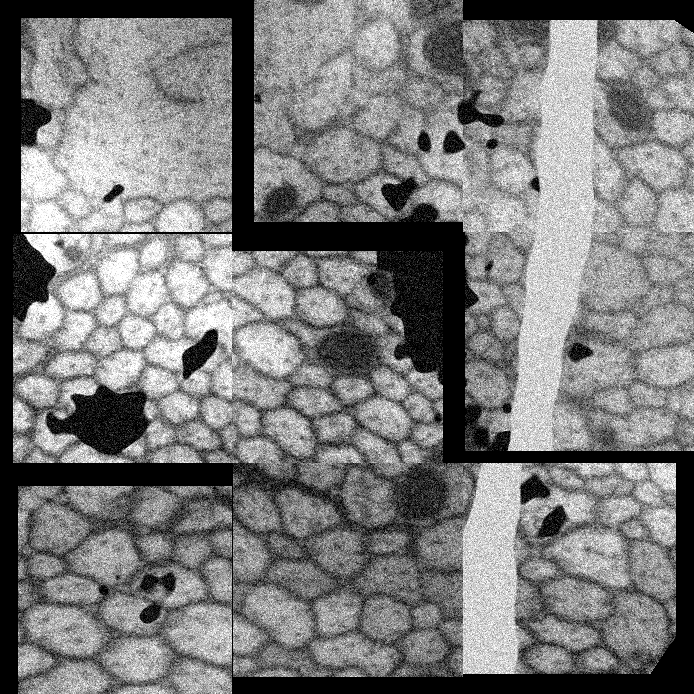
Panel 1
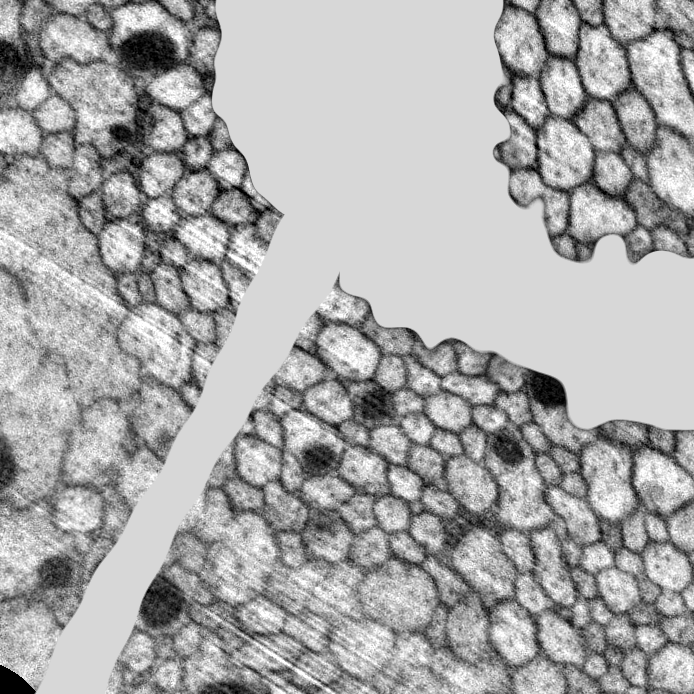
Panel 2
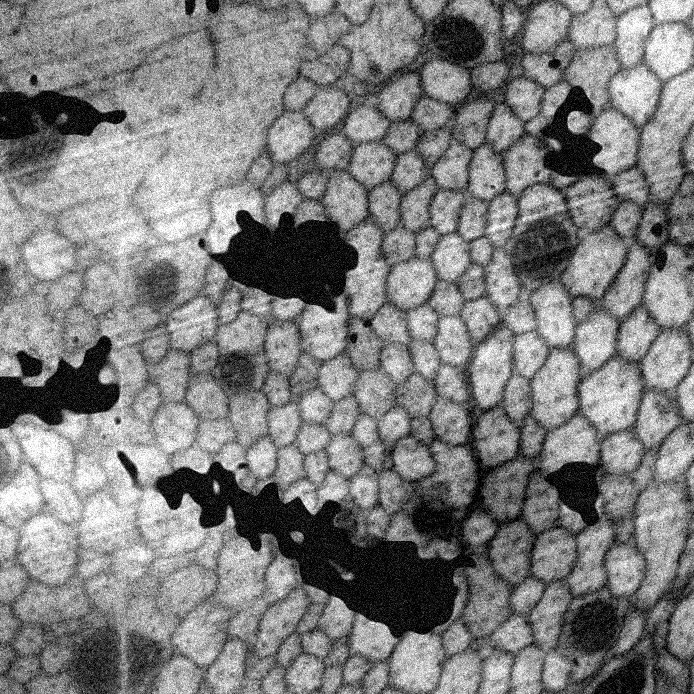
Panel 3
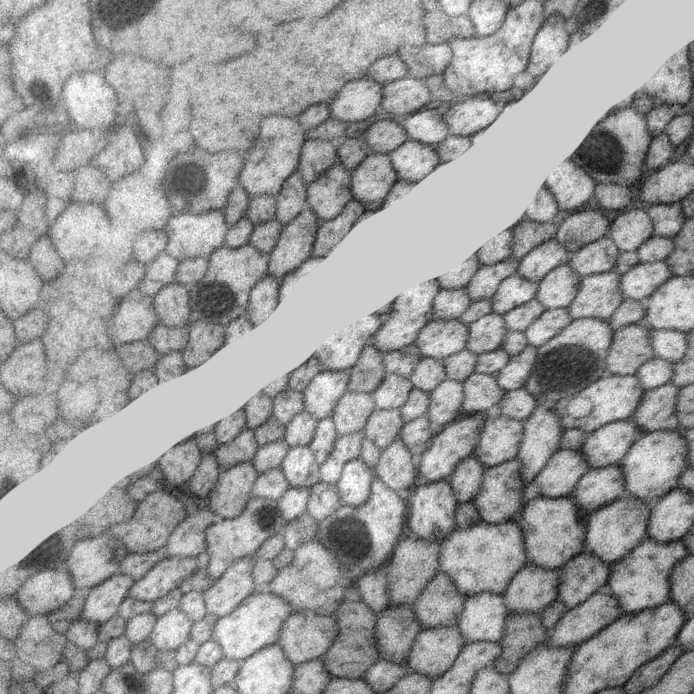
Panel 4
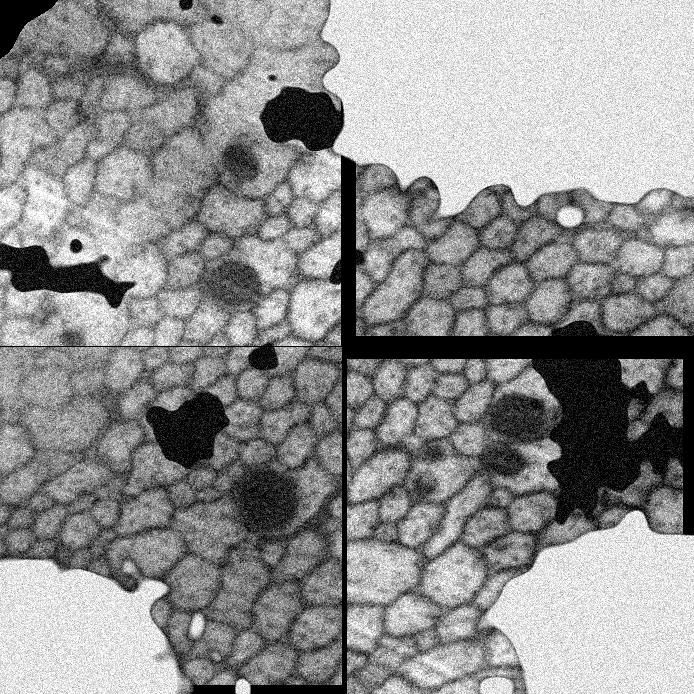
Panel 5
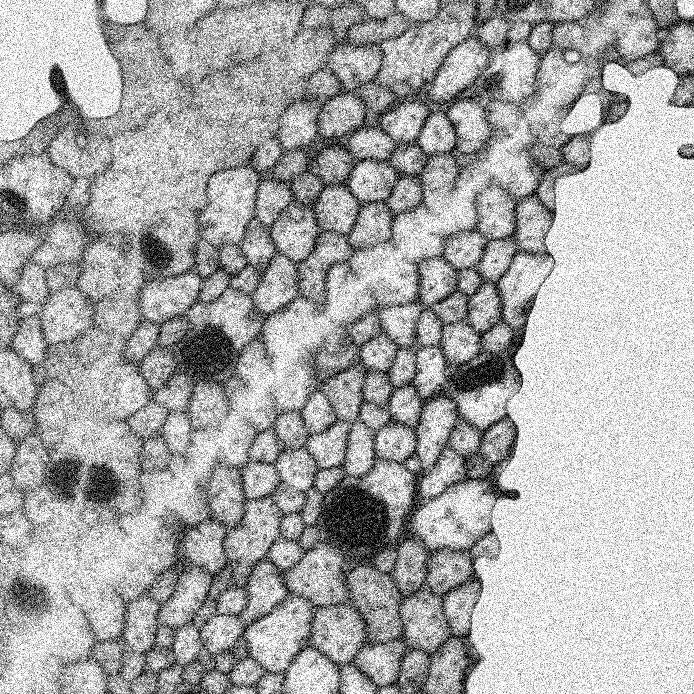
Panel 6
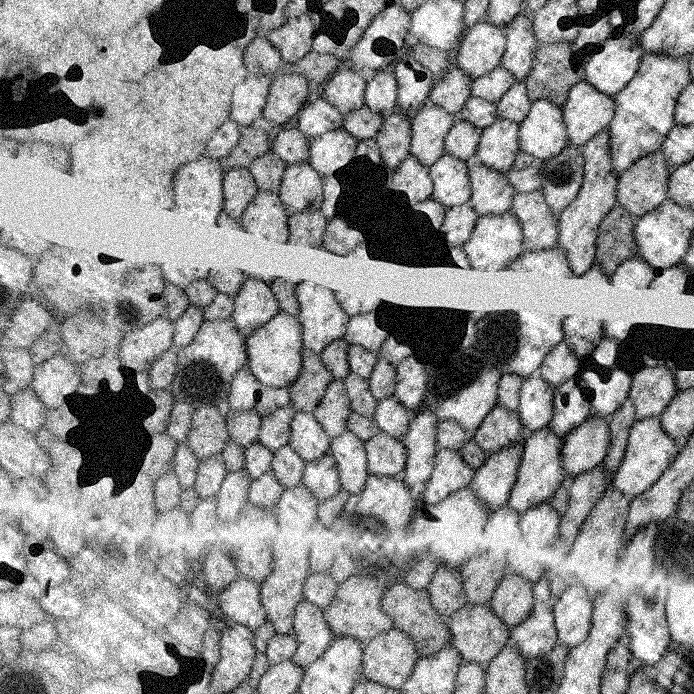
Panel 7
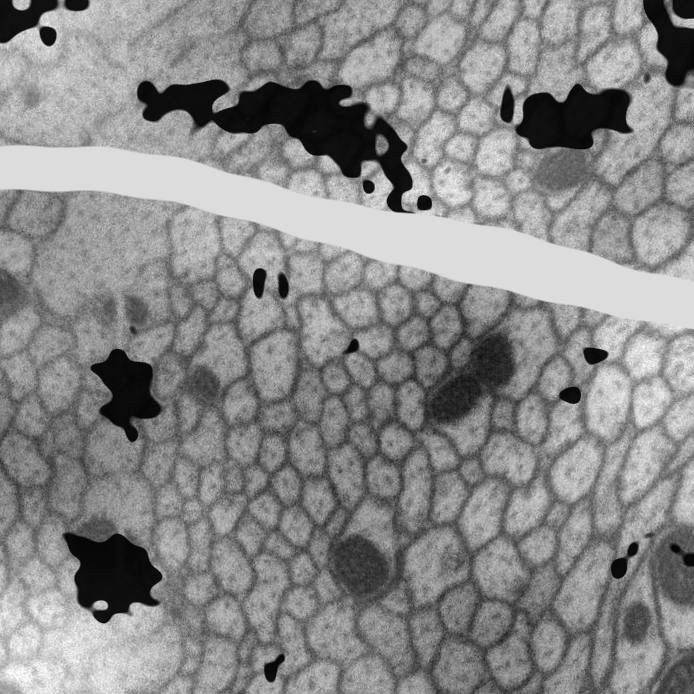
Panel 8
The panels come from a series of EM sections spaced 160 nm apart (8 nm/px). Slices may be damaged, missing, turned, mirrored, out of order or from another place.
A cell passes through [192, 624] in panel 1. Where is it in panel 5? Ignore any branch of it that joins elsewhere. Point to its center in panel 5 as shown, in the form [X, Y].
[454, 579]

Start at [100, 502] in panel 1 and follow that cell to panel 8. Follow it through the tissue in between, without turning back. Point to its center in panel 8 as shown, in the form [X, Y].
[489, 300]

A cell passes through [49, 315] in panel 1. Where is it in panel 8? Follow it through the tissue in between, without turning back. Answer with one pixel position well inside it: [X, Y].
[419, 103]

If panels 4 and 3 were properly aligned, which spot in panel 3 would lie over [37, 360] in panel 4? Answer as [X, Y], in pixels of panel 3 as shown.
[100, 509]

